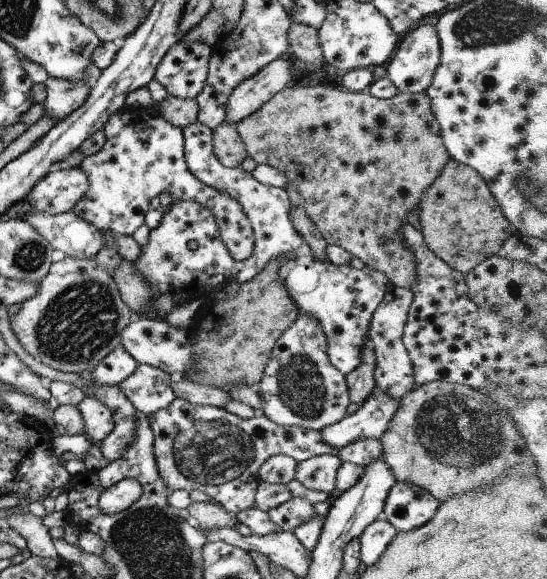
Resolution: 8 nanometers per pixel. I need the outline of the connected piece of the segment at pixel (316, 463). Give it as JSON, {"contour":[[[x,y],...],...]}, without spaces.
{"contour":[[[317,455],[297,462],[294,479],[310,490],[330,493],[336,487],[335,477],[341,461],[337,455]]]}

